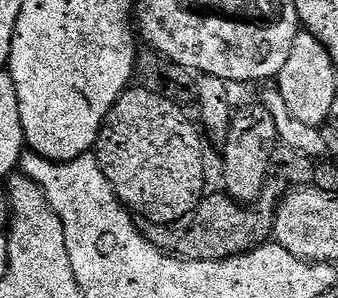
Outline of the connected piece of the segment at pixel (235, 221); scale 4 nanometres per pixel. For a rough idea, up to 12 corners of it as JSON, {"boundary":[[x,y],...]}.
{"boundary":[[279,146],[254,204],[217,190],[174,224],[137,220],[182,260],[230,260],[273,235],[282,195],[314,157]]}

